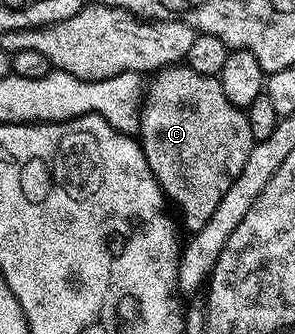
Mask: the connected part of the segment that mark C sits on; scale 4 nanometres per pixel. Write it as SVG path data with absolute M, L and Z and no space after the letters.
M186 63L166 65L148 78L137 133L147 167L151 167L166 202L177 205L189 231L211 219L255 144L245 109L227 99L220 76L201 75Z

